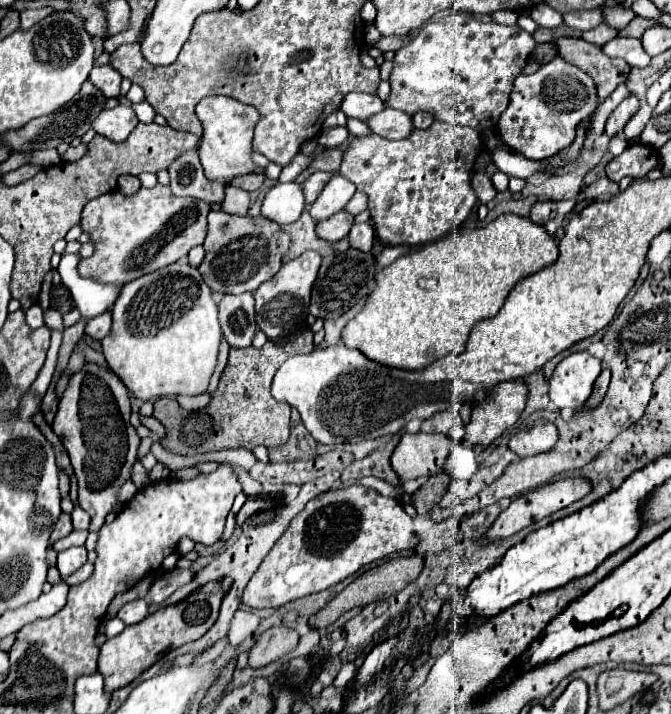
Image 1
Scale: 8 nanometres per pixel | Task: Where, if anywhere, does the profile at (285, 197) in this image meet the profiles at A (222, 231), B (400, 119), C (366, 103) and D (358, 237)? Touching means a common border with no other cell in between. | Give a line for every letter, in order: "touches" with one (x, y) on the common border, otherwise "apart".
A: touches (271, 219)
B: apart
C: apart
D: apart

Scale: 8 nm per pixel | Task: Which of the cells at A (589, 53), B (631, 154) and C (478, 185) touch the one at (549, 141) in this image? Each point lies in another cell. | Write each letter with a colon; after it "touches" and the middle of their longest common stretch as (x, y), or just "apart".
A: touches (570, 63)
B: apart
C: apart

